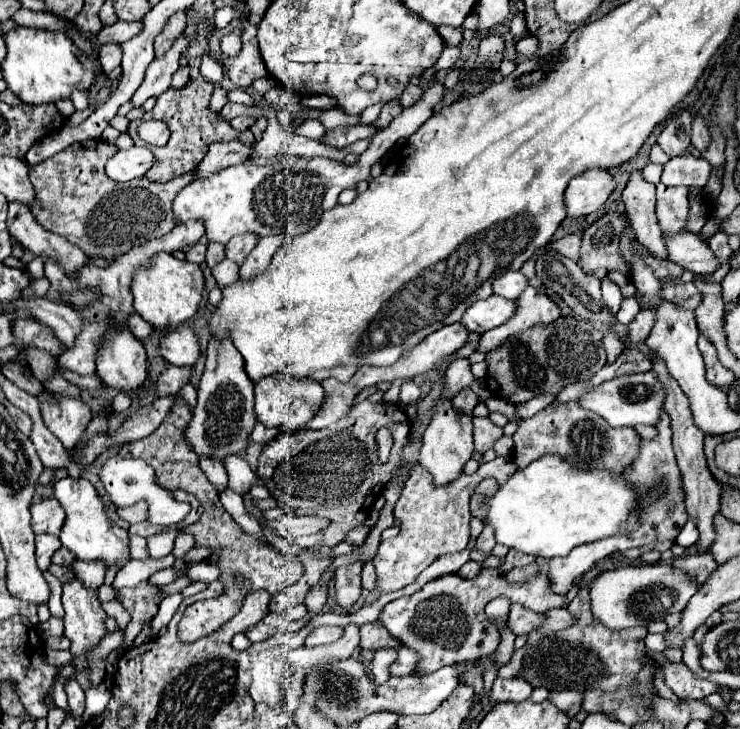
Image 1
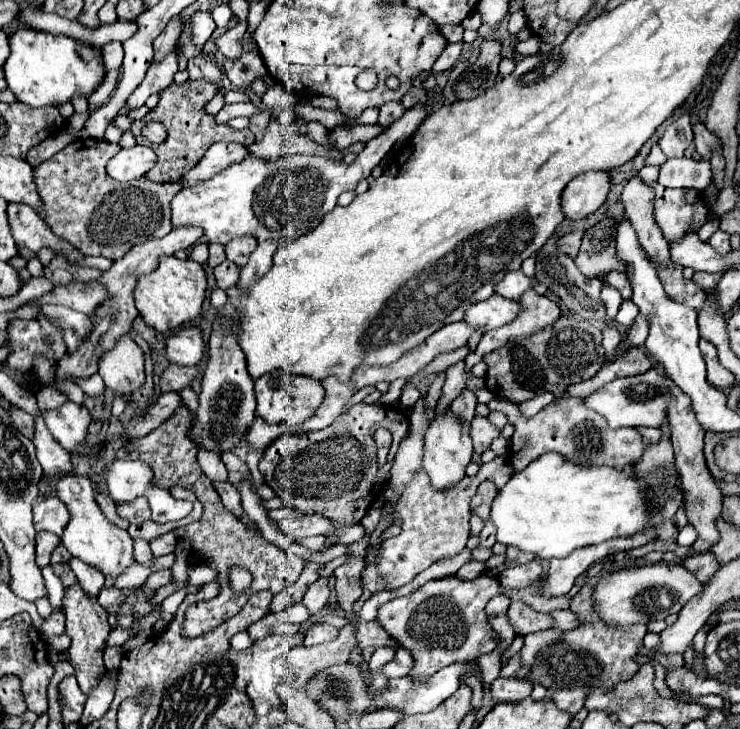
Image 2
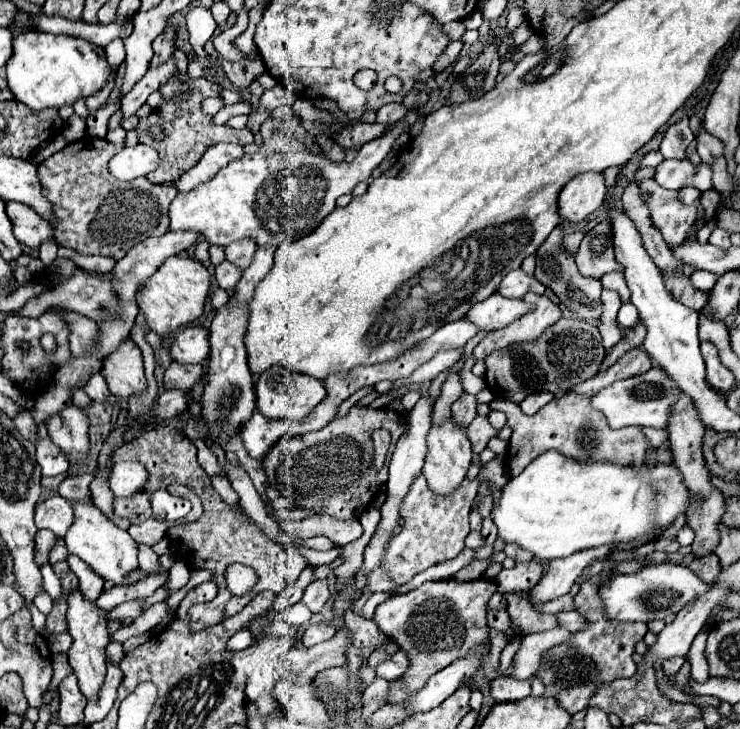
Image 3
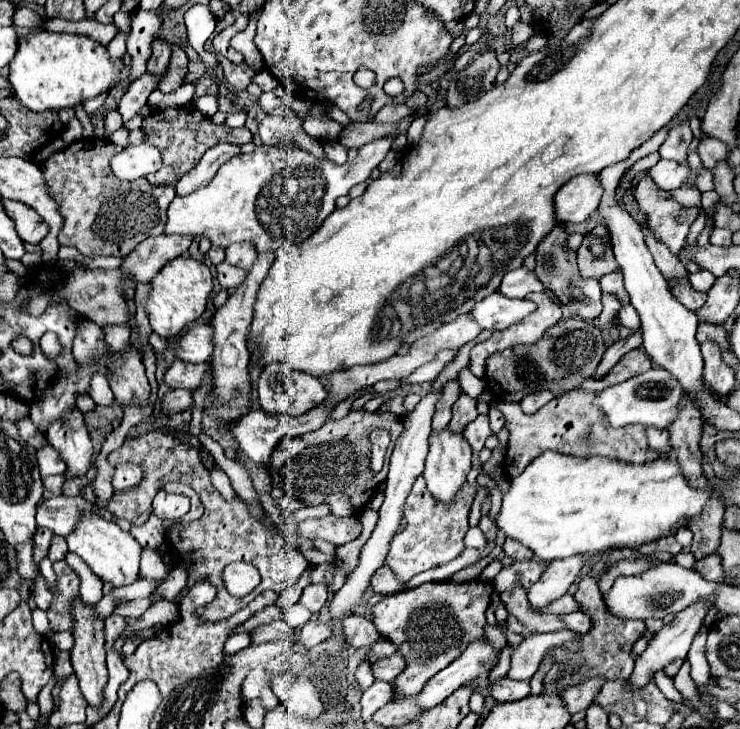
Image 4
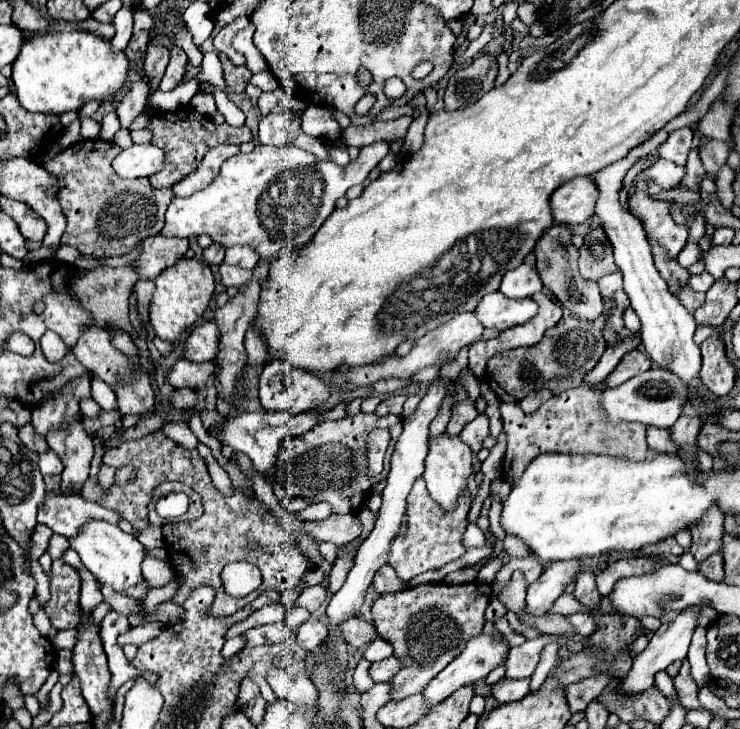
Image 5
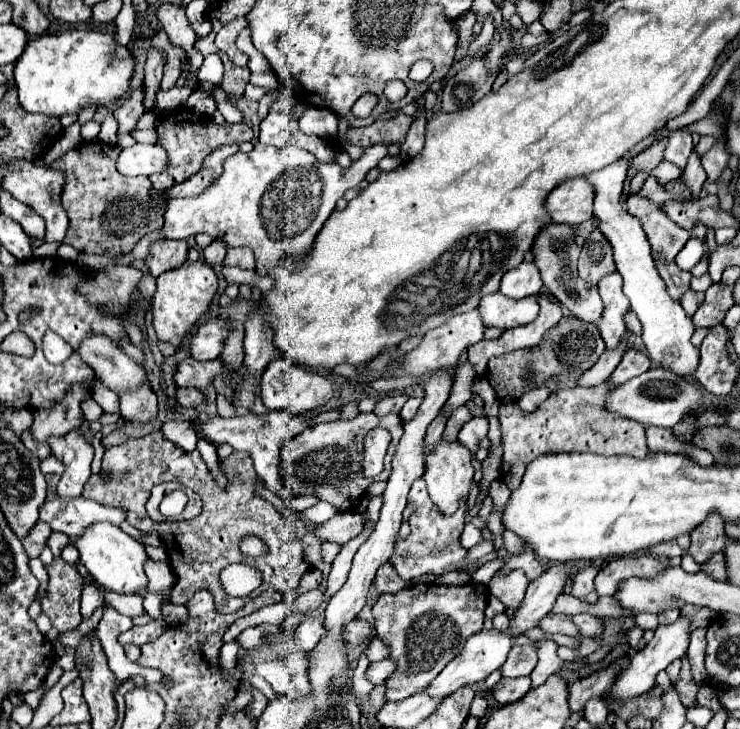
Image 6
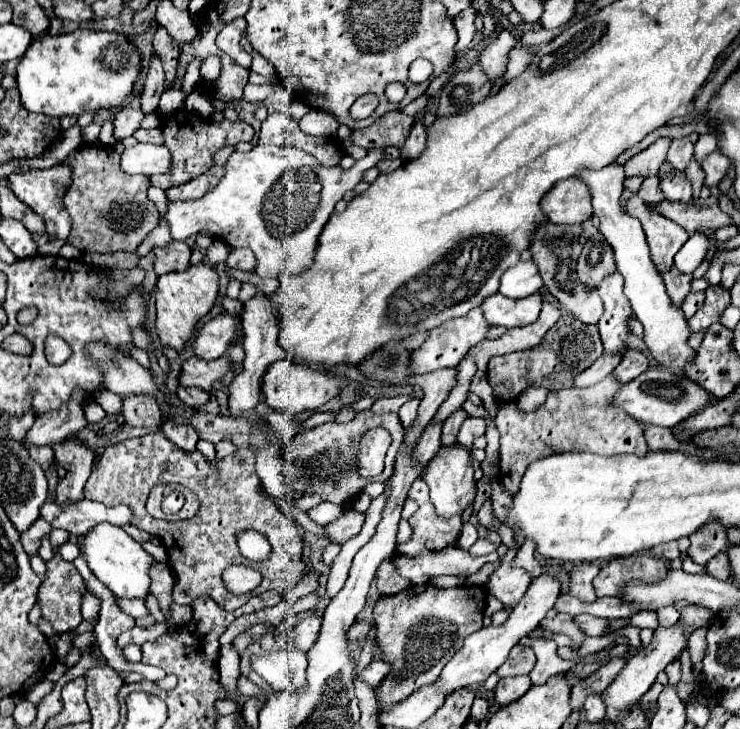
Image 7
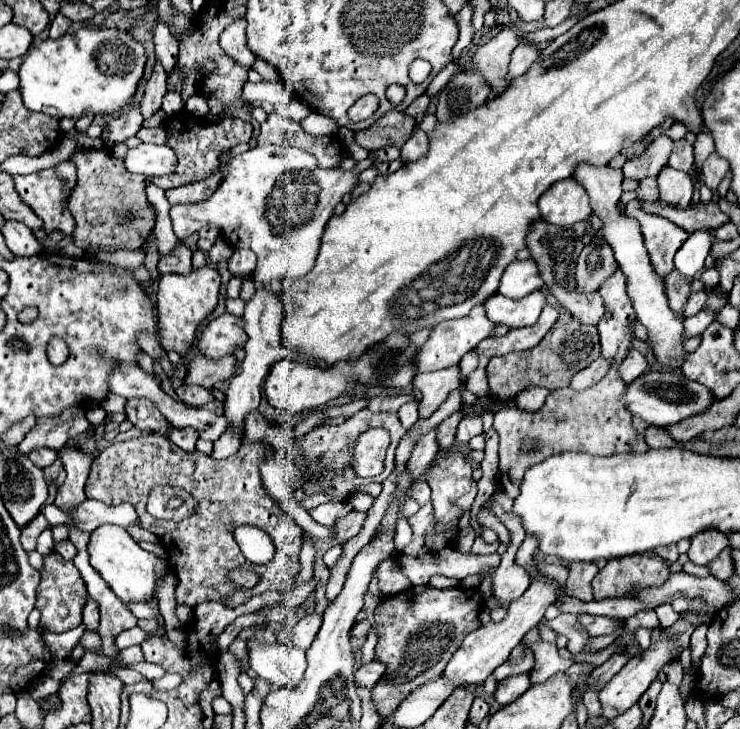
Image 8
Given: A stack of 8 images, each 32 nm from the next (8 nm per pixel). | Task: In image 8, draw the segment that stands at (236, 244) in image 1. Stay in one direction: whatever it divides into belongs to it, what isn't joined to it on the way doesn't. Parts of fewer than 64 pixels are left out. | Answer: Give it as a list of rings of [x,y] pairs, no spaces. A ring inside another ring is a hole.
[[[236,248],[232,258],[228,260],[228,270],[234,276],[250,276],[254,268],[256,268],[256,254],[252,254],[250,250]]]

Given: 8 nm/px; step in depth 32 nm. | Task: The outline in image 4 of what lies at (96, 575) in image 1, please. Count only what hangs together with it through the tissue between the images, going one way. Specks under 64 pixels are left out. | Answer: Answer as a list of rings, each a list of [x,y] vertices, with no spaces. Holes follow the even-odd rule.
[[[68,552],[64,560],[80,576],[80,600],[86,606],[96,606],[96,602],[100,602],[100,598],[102,598],[102,580],[92,574],[92,570],[82,562],[82,558],[78,554]]]

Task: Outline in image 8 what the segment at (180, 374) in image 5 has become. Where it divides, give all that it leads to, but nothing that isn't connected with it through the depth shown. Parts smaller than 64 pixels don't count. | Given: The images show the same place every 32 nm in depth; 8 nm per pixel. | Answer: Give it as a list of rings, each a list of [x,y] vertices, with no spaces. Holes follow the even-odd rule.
[[[196,356],[188,366],[186,384],[198,384],[204,388],[212,388],[212,384],[220,380],[228,380],[236,374],[236,362],[238,360],[234,356],[224,356],[218,360]]]

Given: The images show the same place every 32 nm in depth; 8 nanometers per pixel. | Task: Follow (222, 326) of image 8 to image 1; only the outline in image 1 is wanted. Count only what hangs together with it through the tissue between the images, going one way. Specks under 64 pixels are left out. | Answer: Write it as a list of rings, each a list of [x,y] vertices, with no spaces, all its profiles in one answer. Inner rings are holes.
[[[178,326],[160,340],[160,354],[174,366],[194,366],[200,358],[200,342],[192,328]]]

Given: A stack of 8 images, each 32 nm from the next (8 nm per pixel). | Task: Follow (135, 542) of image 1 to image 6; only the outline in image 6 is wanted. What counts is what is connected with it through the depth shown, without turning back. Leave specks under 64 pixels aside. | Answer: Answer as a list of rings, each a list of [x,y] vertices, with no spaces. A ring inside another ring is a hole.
[[[154,562],[146,564],[148,576],[148,592],[168,592],[174,586],[174,572],[168,562]]]

